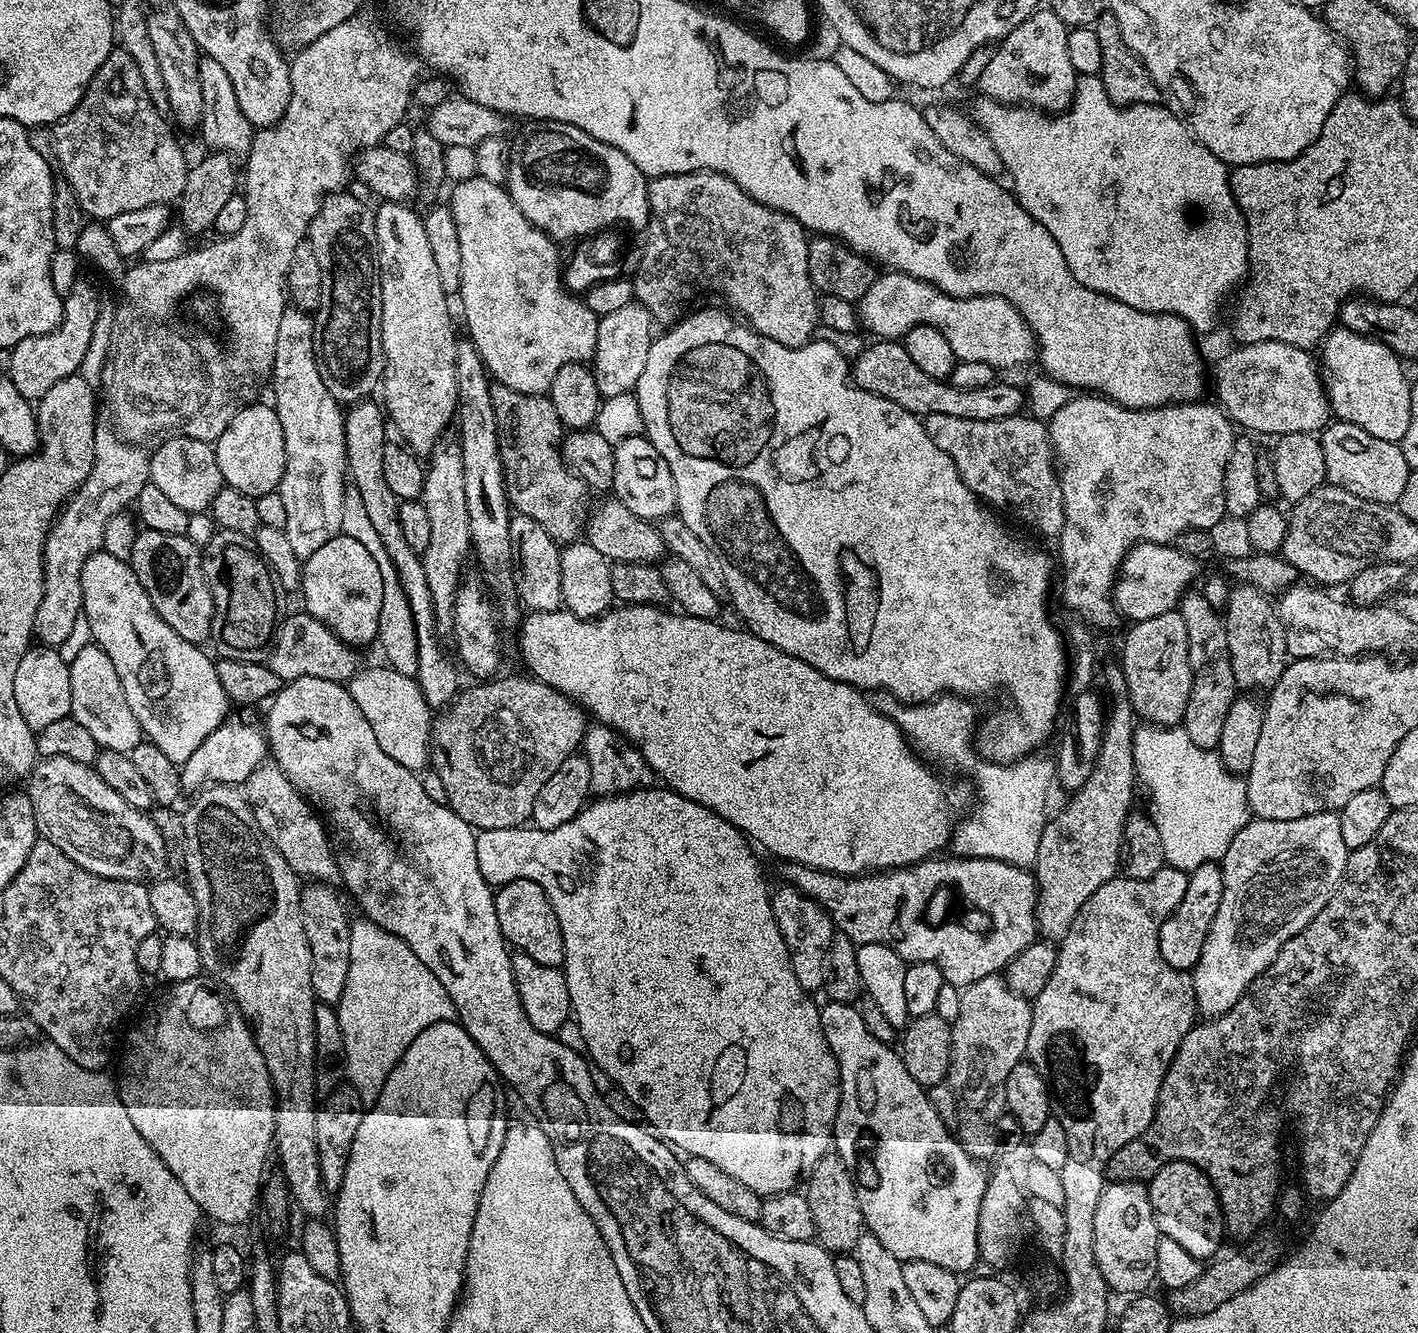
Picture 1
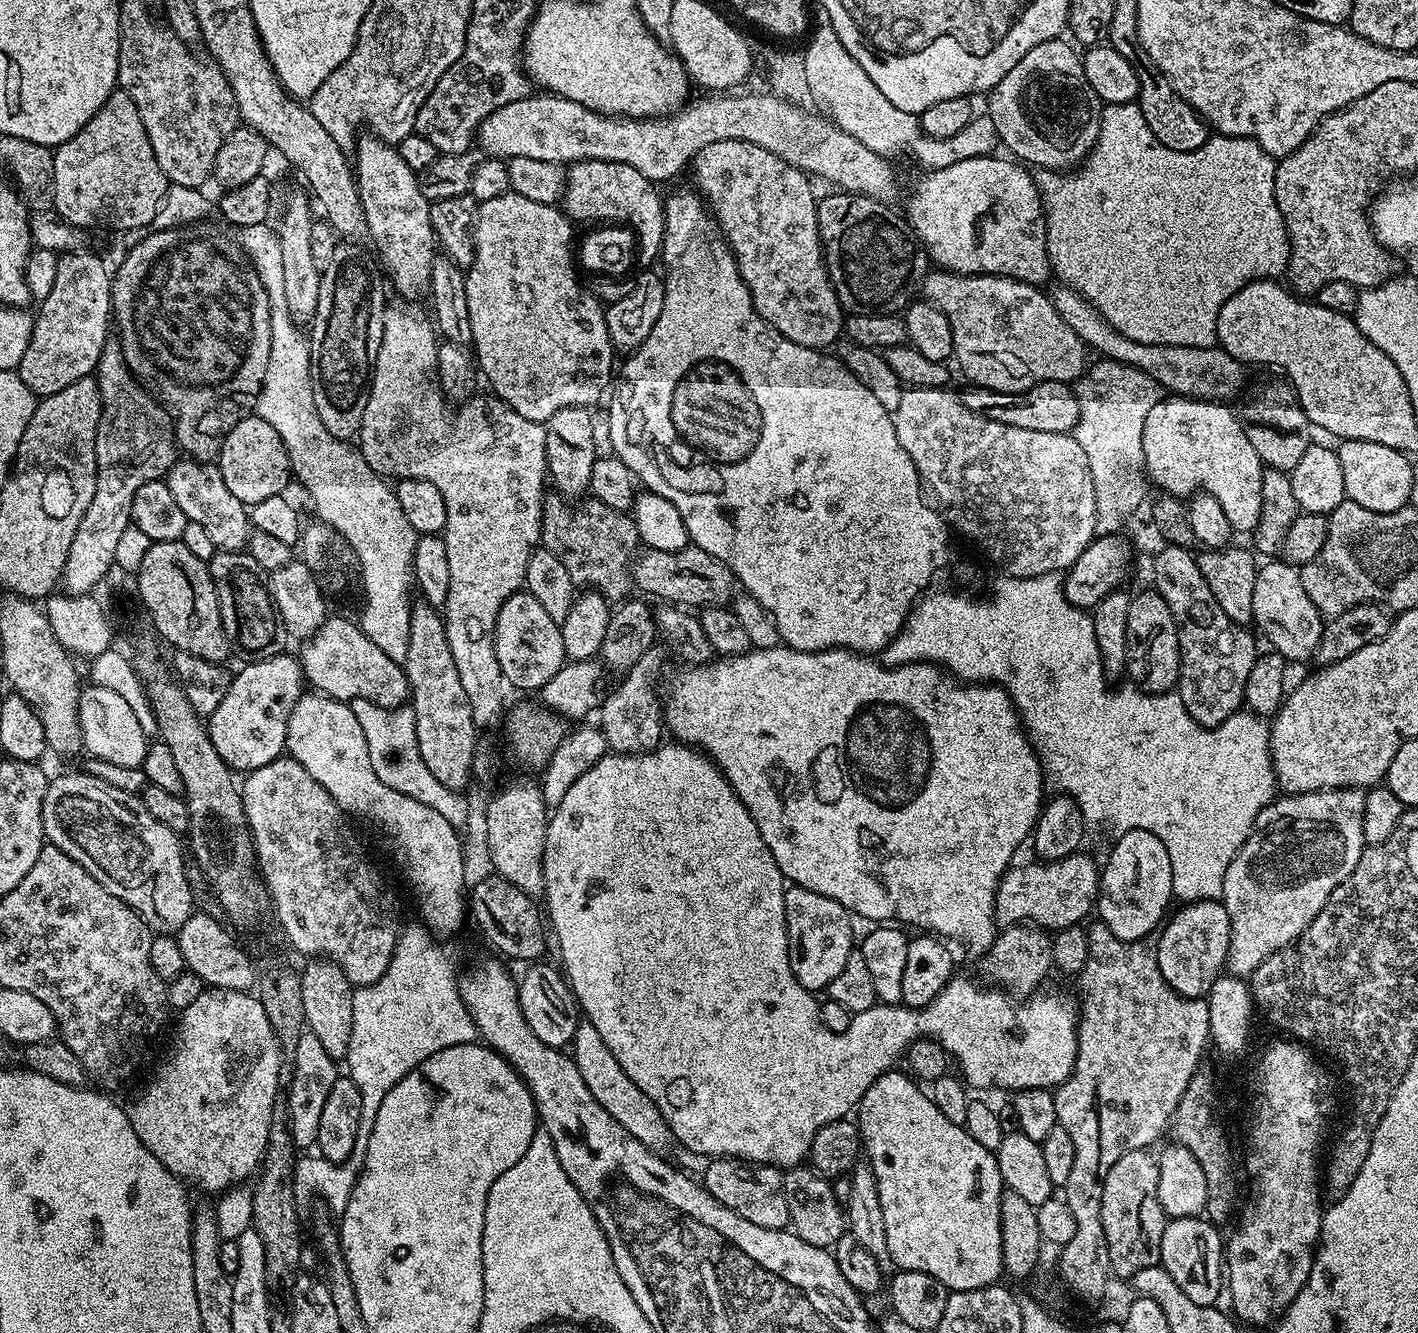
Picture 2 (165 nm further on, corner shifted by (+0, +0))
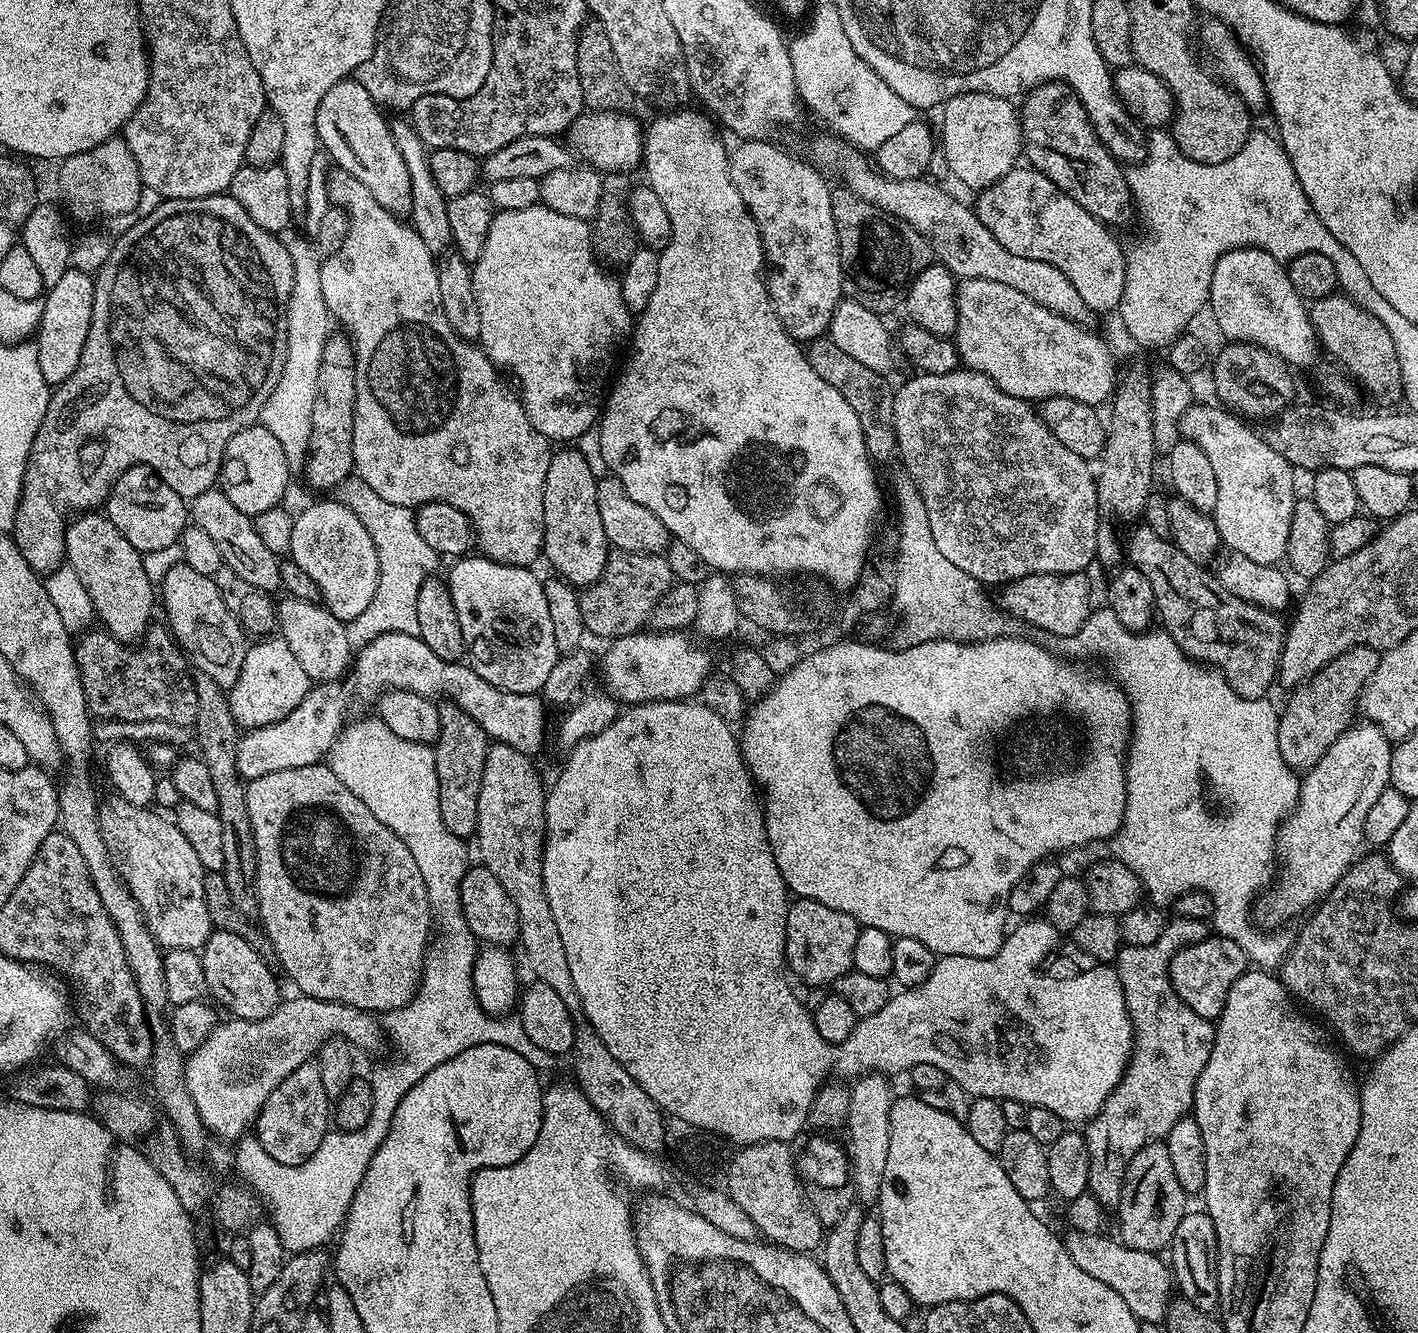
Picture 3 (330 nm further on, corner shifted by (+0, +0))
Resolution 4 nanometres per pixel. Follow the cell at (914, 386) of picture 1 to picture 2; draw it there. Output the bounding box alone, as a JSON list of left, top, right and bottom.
[962,380,1080,434]

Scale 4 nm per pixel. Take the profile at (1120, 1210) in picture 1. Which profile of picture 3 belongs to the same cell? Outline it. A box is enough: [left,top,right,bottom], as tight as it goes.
[1118,1140,1189,1253]

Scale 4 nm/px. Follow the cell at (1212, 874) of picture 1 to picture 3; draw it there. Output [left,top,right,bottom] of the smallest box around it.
[1168,934,1250,1021]

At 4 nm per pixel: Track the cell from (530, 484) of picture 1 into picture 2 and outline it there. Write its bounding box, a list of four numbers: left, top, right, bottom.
[540,498,641,602]

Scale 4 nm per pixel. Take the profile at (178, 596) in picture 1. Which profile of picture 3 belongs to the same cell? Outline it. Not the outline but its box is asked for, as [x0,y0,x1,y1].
[158,562,250,689]

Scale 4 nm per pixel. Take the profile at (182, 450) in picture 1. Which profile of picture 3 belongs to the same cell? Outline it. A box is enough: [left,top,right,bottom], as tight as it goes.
[190,486,281,594]

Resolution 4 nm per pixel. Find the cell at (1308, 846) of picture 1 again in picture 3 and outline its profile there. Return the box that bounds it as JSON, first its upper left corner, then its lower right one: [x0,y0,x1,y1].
[1254,722,1394,926]

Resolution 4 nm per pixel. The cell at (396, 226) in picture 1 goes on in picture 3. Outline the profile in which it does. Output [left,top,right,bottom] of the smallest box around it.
[318,79,412,217]

